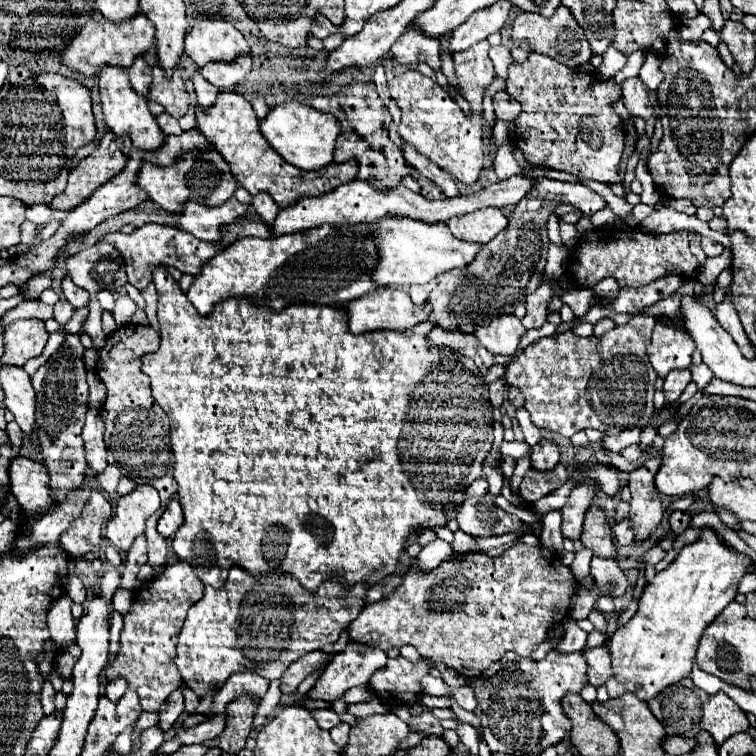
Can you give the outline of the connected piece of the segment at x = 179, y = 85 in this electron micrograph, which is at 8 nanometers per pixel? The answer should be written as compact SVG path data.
M156 63L150 67L150 73L152 73L152 85L148 91L148 99L158 101L172 117L176 119L184 117L190 109L190 95L180 77L180 69L176 67L172 75L164 75L164 71L160 71L160 65Z

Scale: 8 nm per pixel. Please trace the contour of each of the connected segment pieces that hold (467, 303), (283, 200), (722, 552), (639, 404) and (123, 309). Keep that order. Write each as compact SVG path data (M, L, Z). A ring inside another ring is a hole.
M530 177L536 179L536 187L516 205L514 217L504 233L496 235L484 249L476 255L474 263L464 269L454 269L438 277L436 303L432 303L430 321L438 327L450 331L472 331L472 327L486 325L492 317L500 315L504 305L518 305L534 293L542 281L546 255L548 255L548 235L546 221L554 209L562 203L578 207L586 217L594 215L606 205L606 201L588 189L582 183L564 183L548 177ZM468 275L468 277L460 277Z
M220 91L212 107L208 109L194 107L194 111L196 111L196 129L228 161L236 181L242 187L246 187L252 195L268 191L282 209L294 205L300 197L322 195L336 189L338 185L356 179L356 163L332 163L332 167L324 167L324 171L300 171L290 163L284 163L284 159L280 159L280 155L276 155L276 151L272 151L272 147L260 135L256 113L252 111L250 103L238 93Z
M702 527L698 541L682 547L676 559L646 585L634 617L618 627L608 641L612 651L608 695L620 697L624 691L632 691L648 701L664 687L690 677L702 631L736 597L738 583L752 565L750 555L724 545L710 527Z
M634 315L626 325L618 325L600 337L578 337L572 329L542 337L528 345L520 357L506 367L506 381L524 393L524 407L530 411L536 427L558 431L564 437L572 437L576 431L588 427L598 429L604 435L616 435L632 427L646 427L648 423L644 423L644 419L650 419L654 413L654 383L658 377L646 355L654 321L656 317L650 315Z
M126 293L120 295L120 297L116 299L116 307L112 309L112 315L114 315L114 319L116 319L116 325L118 325L118 327L128 325L128 323L132 321L132 315L136 313L136 309L138 309L138 305L136 305Z

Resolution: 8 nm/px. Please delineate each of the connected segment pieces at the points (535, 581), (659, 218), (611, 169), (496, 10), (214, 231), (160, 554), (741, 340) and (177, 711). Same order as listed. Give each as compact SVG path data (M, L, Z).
M514 543L498 557L490 557L482 551L466 553L440 563L440 567L432 571L412 567L404 575L402 585L398 585L390 597L382 597L380 601L370 603L360 611L358 619L350 623L350 639L378 645L384 651L410 643L420 651L420 655L456 669L466 679L474 679L480 673L470 671L488 669L508 649L516 651L522 657L530 657L544 641L550 625L554 627L566 617L566 599L570 607L570 597L576 589L578 581L574 587L574 575L570 573L570 569L560 561L558 573L558 555L548 551L546 547Z
M658 207L658 211L654 211L652 215L648 215L642 223L640 223L646 231L650 233L672 233L672 231L682 231L682 229L690 229L694 233L700 233L702 237L714 239L718 243L722 243L725 248L732 249L732 243L729 235L712 231L706 223L702 223L698 217L694 215L684 215L678 213L674 209L664 209Z
M530 53L526 61L514 61L508 69L506 93L520 101L522 113L516 117L516 147L522 149L526 159L536 165L558 169L576 177L594 179L602 183L620 183L618 167L624 153L624 121L614 111L614 103L622 99L622 87L608 79L600 79L596 73L584 73L580 67L564 67L556 59L540 53Z
M500 1L500 3L494 3L492 7L474 11L460 27L456 27L456 31L452 31L452 39L448 45L450 53L464 51L464 49L472 47L474 43L486 39L490 33L498 33L504 27L504 23L508 21L510 7L512 7L512 3Z
M230 197L222 207L204 207L200 203L186 203L182 213L174 213L176 223L186 233L202 241L216 241L220 239L220 225L228 225L234 219L246 215L248 205L240 203L236 197Z
M152 515L148 519L148 525L146 525L146 537L148 537L148 563L152 565L152 569L162 569L166 565L166 557L168 557L168 545L170 545L170 539L162 537L156 529L156 523L158 523L158 517L160 515Z
M726 289L724 301L718 303L718 307L716 307L716 319L718 319L718 323L732 335L732 339L734 339L736 345L740 347L742 355L744 355L746 359L754 359L754 349L752 349L752 345L748 343L748 337L744 335L742 323L740 323L738 315L736 315L736 309L732 307L732 297L730 297L730 291L728 291L728 289Z
M178 687L176 691L172 691L172 695L164 701L164 705L160 707L160 727L164 729L164 731L168 731L174 723L176 723L176 719L184 713L184 691L186 691L188 687Z

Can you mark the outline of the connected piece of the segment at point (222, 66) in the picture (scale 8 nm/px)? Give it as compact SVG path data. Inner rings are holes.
M238 55L236 61L228 63L208 63L202 67L202 75L206 81L220 89L232 89L234 85L242 83L246 73L252 71L254 65L254 55Z

